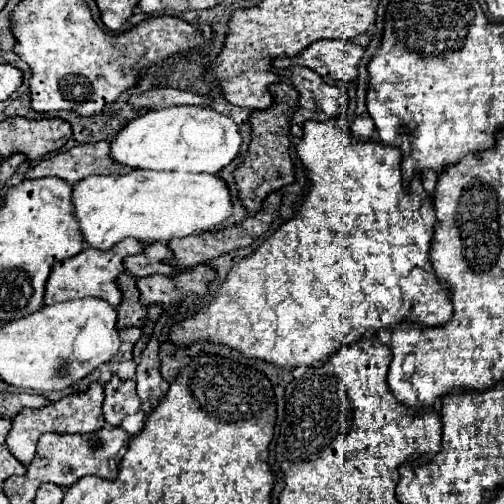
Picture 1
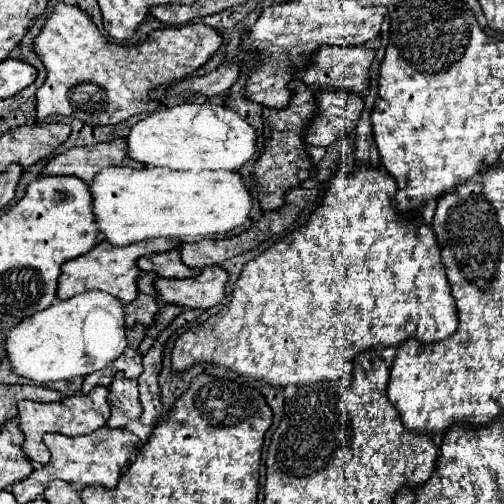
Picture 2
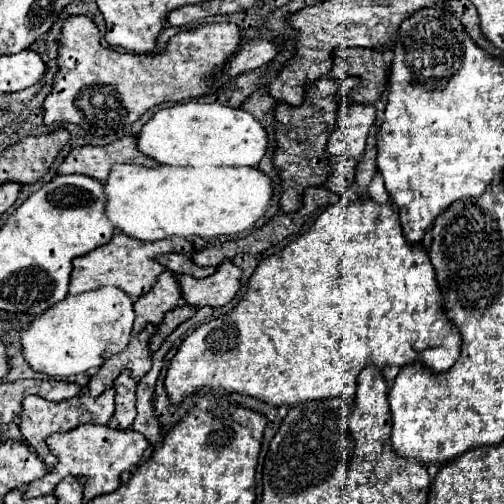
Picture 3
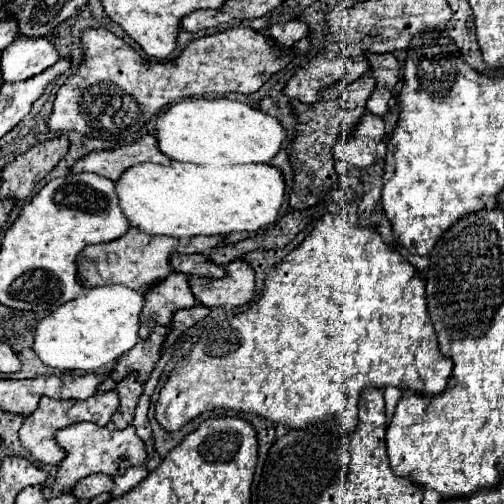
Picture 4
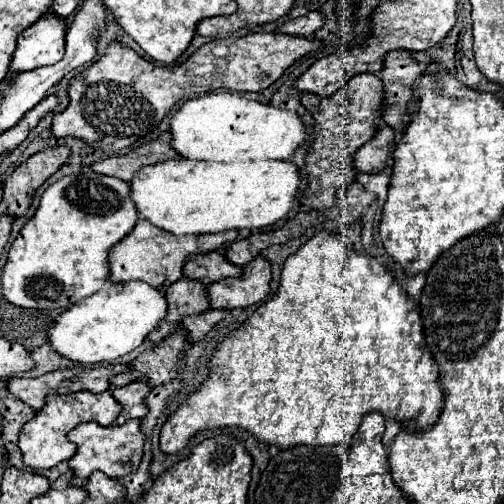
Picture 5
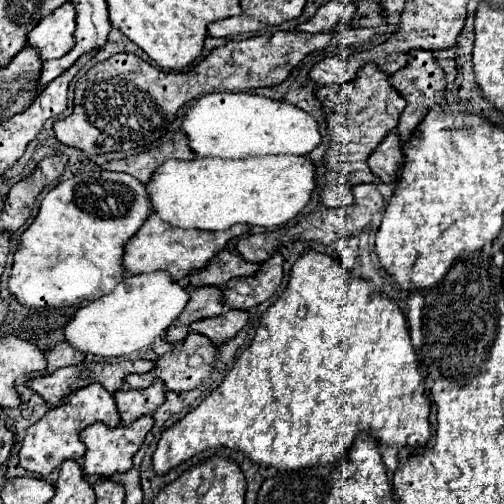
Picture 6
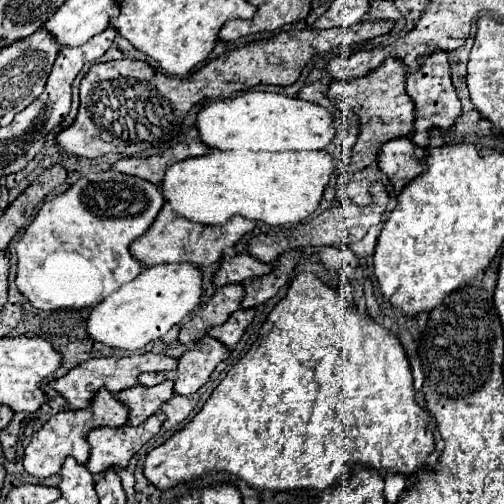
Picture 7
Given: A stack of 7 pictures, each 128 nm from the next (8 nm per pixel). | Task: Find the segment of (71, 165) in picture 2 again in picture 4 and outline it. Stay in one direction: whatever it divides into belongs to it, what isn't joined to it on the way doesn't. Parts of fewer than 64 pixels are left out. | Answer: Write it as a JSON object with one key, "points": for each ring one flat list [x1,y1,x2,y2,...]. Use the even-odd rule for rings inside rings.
{"points":[[144,134,132,144,122,144,112,150,94,150,86,154,72,166,72,172,94,172,116,182,124,170,140,162,170,164,170,160,158,150,156,138]]}

